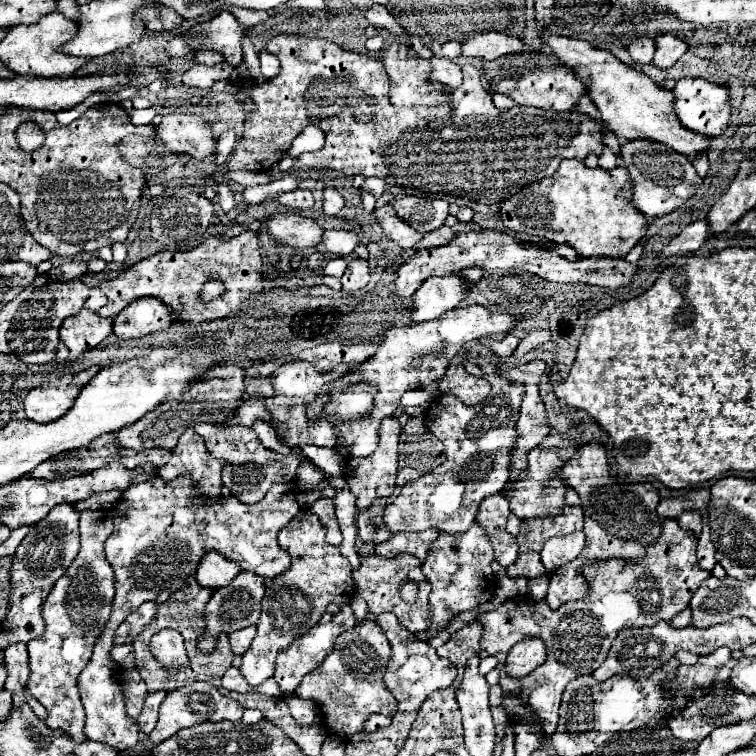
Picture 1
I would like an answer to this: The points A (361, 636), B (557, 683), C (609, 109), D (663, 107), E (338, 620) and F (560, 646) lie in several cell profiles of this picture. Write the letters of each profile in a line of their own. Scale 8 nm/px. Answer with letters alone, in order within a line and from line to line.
A
B F
C D
E

